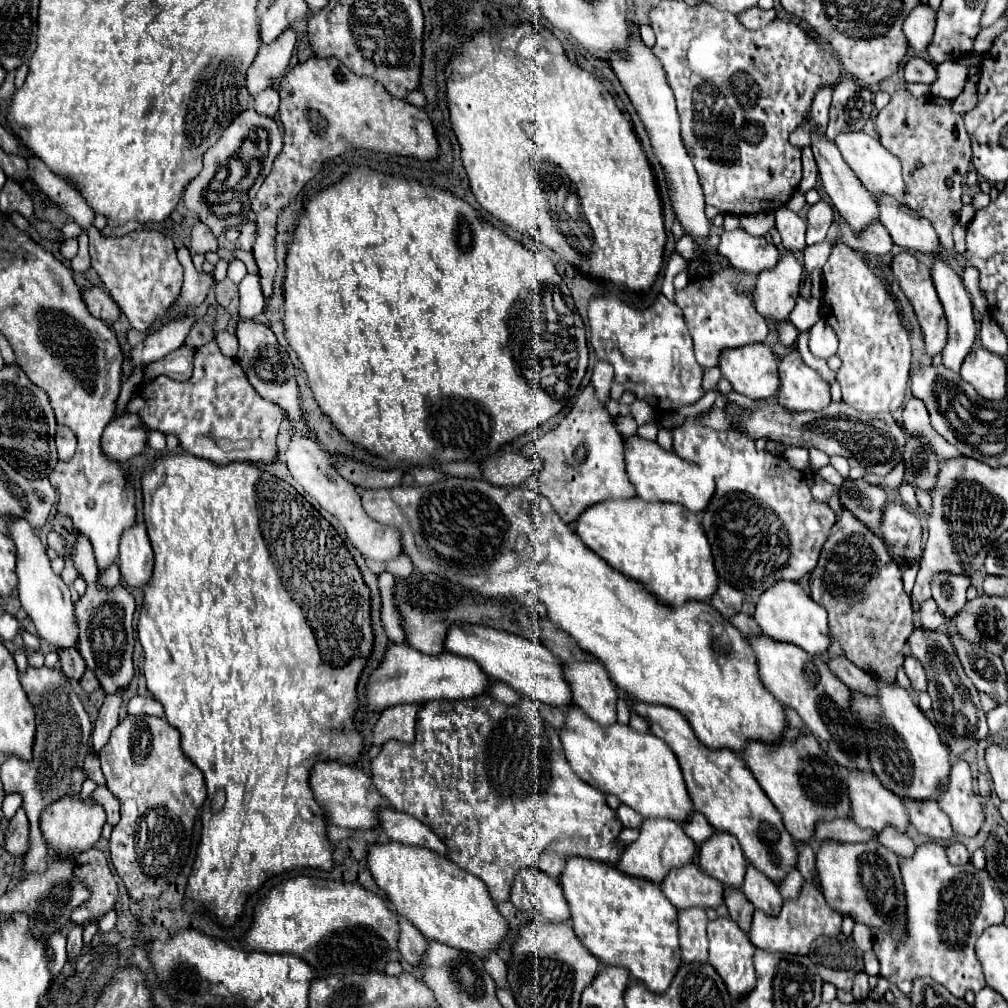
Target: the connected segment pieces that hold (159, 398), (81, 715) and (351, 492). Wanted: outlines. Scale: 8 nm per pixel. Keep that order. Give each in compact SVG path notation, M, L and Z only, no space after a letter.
M211 340L209 344L205 344L203 348L197 348L193 354L193 376L185 382L177 382L173 378L167 376L159 376L153 382L139 386L137 392L133 394L133 398L127 404L127 410L137 414L143 424L151 430L161 430L163 434L177 434L181 448L189 454L207 458L215 464L229 464L229 462L237 462L237 460L245 460L245 462L271 462L277 454L277 446L275 446L275 438L283 420L281 410L263 400L253 386L249 384L243 368L239 366L237 360L233 358L225 358L219 348L217 342Z
M29 666L25 676L21 678L23 690L29 696L29 702L35 710L35 744L33 744L33 758L31 760L19 760L19 756L7 756L1 766L1 782L5 794L21 794L23 796L23 810L29 818L29 848L23 858L21 872L23 876L31 872L47 872L47 846L45 842L39 842L39 814L47 804L53 804L61 796L77 796L81 792L81 784L87 778L85 776L85 756L89 752L89 740L93 724L77 698L77 694L71 690L69 680L65 674L57 668L33 668Z
M291 438L289 448L285 452L285 462L295 478L303 486L303 490L315 498L323 510L333 514L339 524L345 528L349 542L365 556L377 562L385 562L389 558L395 558L401 552L401 542L399 542L399 532L395 528L387 528L373 518L369 518L361 506L361 498L355 492L355 488L333 468L333 464L327 460L327 456L321 452L315 440L311 438Z

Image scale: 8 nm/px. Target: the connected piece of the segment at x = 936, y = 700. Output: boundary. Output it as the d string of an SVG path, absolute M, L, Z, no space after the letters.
M915 628L907 640L907 646L911 648L911 656L915 656L921 666L925 668L927 680L929 680L929 696L933 700L933 714L937 728L943 732L943 738L947 746L951 748L953 756L957 758L963 750L967 750L971 744L983 740L989 736L989 728L985 722L985 714L979 704L977 688L971 684L971 678L965 674L957 652L945 632L929 632L925 628Z

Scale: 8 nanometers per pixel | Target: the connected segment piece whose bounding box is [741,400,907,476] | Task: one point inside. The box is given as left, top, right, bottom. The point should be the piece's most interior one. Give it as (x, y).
(839, 430)

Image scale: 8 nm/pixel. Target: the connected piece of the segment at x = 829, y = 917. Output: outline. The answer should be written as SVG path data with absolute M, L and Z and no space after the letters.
M803 882L803 888L797 894L797 898L783 902L783 914L767 916L765 912L755 910L751 930L749 930L749 940L753 942L753 946L763 948L763 950L805 956L815 938L837 936L837 934L841 934L841 914L829 908L821 890L815 884Z

